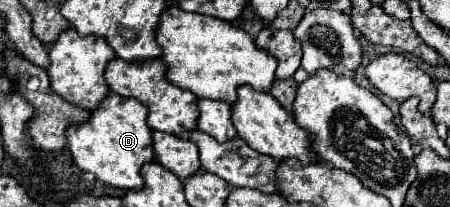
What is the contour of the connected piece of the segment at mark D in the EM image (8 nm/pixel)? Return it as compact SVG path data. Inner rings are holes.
M110 94L100 108L92 112L92 118L86 124L68 132L68 150L72 152L74 164L84 172L92 172L98 180L112 188L140 190L144 186L140 168L154 160L152 128L148 128L146 118L148 108L142 102Z

